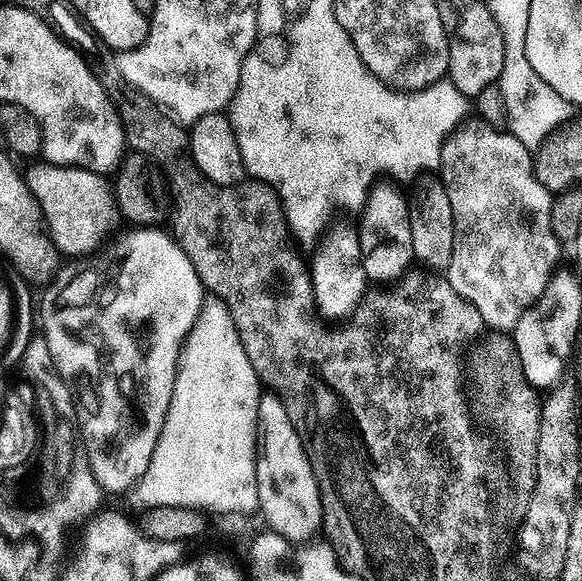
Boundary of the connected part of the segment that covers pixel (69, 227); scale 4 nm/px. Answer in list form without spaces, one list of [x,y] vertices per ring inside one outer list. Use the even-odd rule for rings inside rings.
[[[39,160],[25,170],[25,181],[36,205],[39,206],[42,225],[52,246],[60,255],[83,254],[91,250],[103,238],[111,214],[116,213],[112,191],[105,183],[104,175],[94,174],[76,166],[54,166],[46,160]]]

